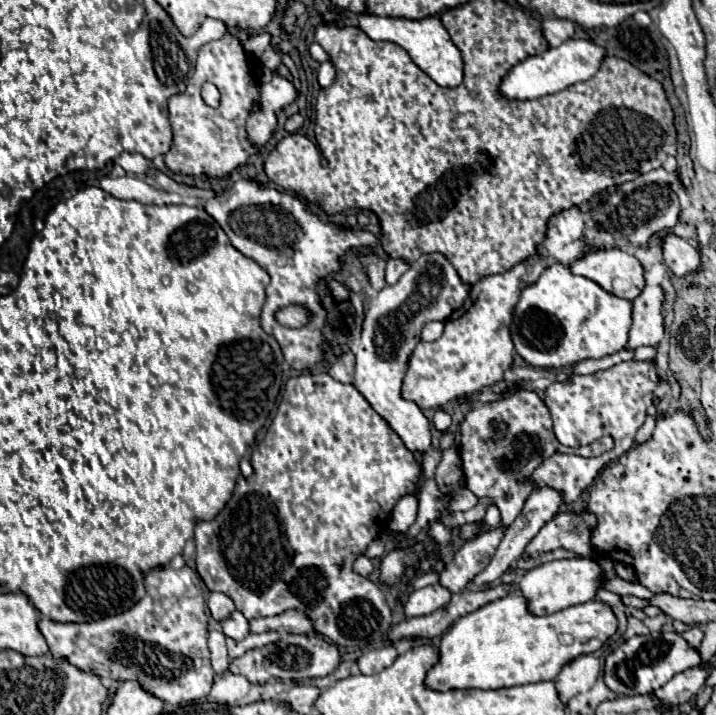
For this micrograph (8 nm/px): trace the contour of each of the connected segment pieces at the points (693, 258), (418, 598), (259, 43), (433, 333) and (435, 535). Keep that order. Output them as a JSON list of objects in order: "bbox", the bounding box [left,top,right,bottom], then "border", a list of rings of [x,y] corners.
[{"bbox":[662,234,700,276],"border":[[[666,234],[662,238],[662,254],[664,254],[664,264],[676,276],[684,276],[700,266],[698,250],[688,240],[676,234]]]},{"bbox":[404,584,452,618],"border":[[[432,584],[432,586],[426,586],[426,588],[414,590],[404,604],[404,614],[408,618],[432,614],[438,608],[442,608],[444,604],[448,604],[450,598],[452,598],[452,594],[446,588],[442,588],[440,584]]]},{"bbox":[244,32,270,58],"border":[[[258,32],[258,34],[252,34],[246,42],[244,42],[244,50],[254,56],[254,58],[260,58],[262,52],[270,46],[270,34],[268,32]]]},{"bbox":[422,322,444,342],"border":[[[428,322],[422,330],[422,340],[426,342],[432,342],[432,340],[438,340],[444,332],[444,322]]]},{"bbox":[428,520,452,546],"border":[[[440,520],[438,522],[432,522],[428,526],[428,538],[440,546],[448,546],[450,540],[452,540],[452,530],[448,526],[444,526]]]}]

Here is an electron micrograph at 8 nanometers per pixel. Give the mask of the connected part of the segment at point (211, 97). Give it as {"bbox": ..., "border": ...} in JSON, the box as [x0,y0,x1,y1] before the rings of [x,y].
{"bbox":[202,82,220,106],"border":[[[206,82],[204,86],[202,86],[202,98],[204,98],[204,102],[208,104],[208,106],[218,106],[218,102],[220,102],[220,94],[218,94],[218,90],[216,90],[216,86],[214,84],[210,84],[210,82]]]}

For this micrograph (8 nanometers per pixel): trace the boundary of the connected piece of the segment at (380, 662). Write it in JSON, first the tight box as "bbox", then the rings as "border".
{"bbox":[358,646,398,674],"border":[[[382,646],[376,650],[370,650],[368,654],[358,658],[358,668],[362,674],[376,674],[380,670],[384,670],[386,666],[390,666],[396,660],[398,652],[394,650],[394,646]]]}

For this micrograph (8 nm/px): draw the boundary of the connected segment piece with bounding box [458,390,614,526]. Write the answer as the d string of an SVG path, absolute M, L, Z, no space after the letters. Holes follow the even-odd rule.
M520 390L514 396L500 402L490 402L490 404L482 404L480 408L472 408L464 416L464 424L458 440L458 454L462 458L466 488L472 490L476 496L492 498L494 504L500 508L504 526L512 524L512 520L520 514L520 508L524 506L524 500L534 492L534 486L530 482L520 484L518 478L520 476L530 478L532 470L540 464L540 460L546 460L558 450L568 454L582 454L582 456L600 456L612 448L614 448L614 440L610 436L604 436L600 440L594 440L594 444L578 446L578 448L568 448L560 444L554 436L548 408L538 398L538 394L528 390ZM492 420L506 422L508 434L496 432Z

